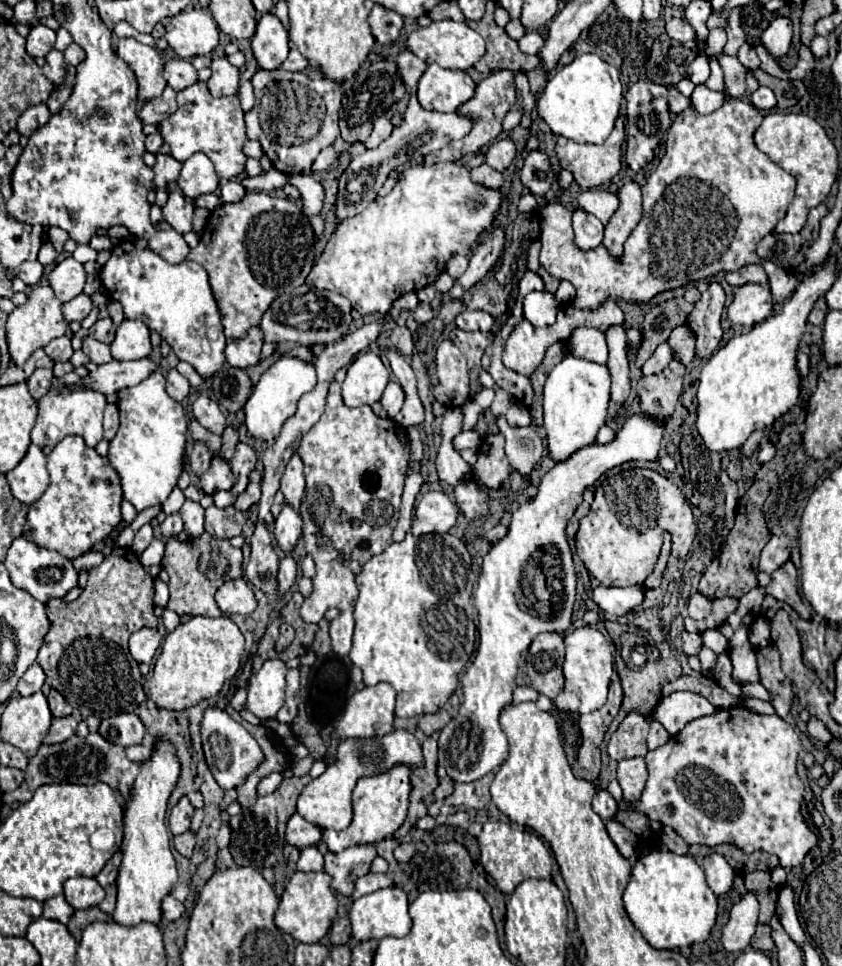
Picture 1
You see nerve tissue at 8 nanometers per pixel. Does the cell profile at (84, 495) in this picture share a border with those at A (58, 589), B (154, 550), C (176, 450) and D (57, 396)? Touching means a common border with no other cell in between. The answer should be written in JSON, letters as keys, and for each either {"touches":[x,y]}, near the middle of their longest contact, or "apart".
{"A":{"touches":[46,548]},"B":"apart","C":{"touches":[116,474]},"D":{"touches":[74,434]}}

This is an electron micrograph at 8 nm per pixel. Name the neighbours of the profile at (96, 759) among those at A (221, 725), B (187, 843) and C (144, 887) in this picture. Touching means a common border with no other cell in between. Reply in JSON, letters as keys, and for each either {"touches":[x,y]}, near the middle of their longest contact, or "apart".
{"A":"apart","B":"apart","C":{"touches":[134,781]}}

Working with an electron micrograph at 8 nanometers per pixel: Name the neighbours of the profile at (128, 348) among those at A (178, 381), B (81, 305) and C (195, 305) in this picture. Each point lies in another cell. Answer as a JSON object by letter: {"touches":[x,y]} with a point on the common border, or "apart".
{"A":"apart","B":"apart","C":{"touches":[141,321]}}

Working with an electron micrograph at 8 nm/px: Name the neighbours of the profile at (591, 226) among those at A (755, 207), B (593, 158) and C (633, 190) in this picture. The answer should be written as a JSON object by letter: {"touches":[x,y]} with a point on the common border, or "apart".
{"A":{"touches":[574,237]},"B":"apart","C":{"touches":[603,234]}}

